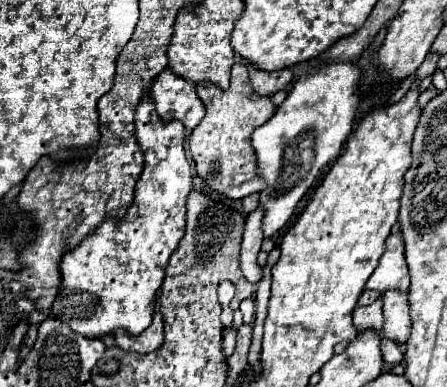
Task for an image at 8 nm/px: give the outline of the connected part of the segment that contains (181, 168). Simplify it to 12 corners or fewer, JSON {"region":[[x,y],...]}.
{"region":[[136,108],[126,216],[62,256],[52,316],[86,338],[152,322],[186,226],[182,122]]}

